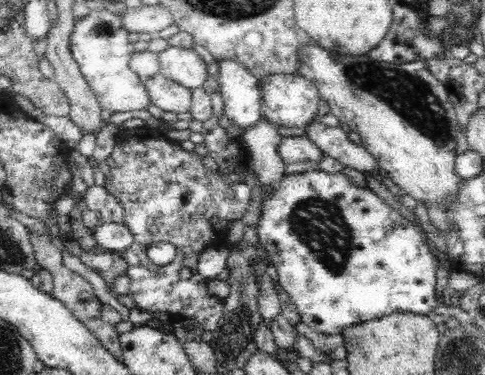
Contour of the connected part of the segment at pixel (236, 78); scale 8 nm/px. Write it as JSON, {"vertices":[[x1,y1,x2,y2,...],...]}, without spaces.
{"vertices":[[219,59,217,68,224,104,222,115,232,126,250,129,262,118,259,79,237,59]]}

